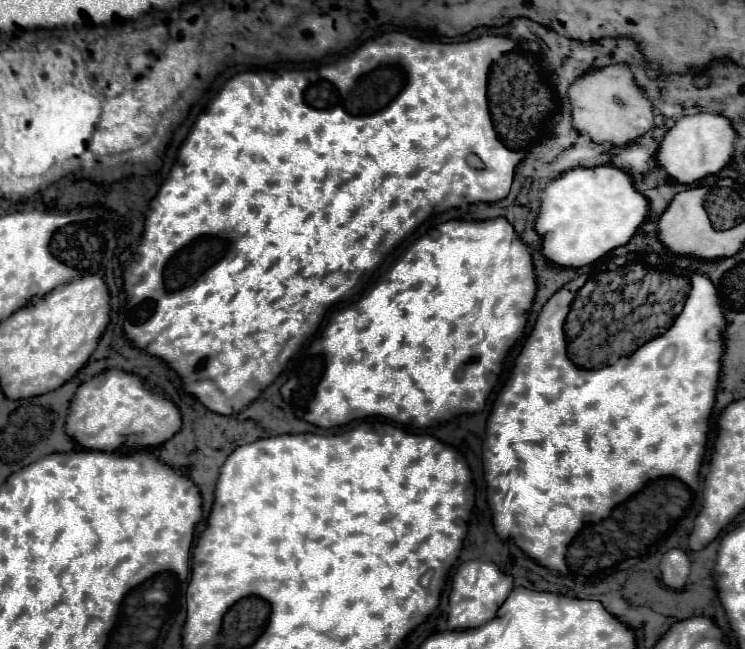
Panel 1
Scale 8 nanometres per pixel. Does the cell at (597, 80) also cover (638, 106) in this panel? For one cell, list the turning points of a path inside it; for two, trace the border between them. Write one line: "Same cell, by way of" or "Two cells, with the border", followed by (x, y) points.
Same cell, by way of (619, 87)

